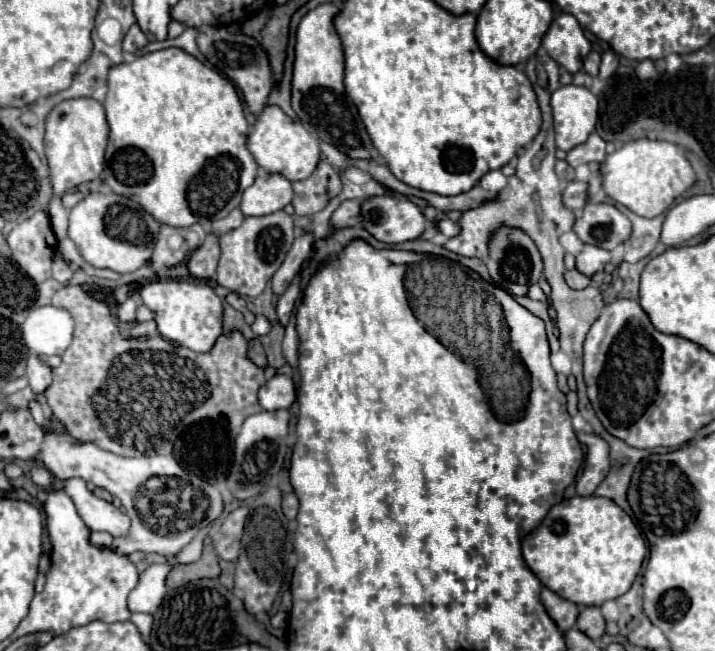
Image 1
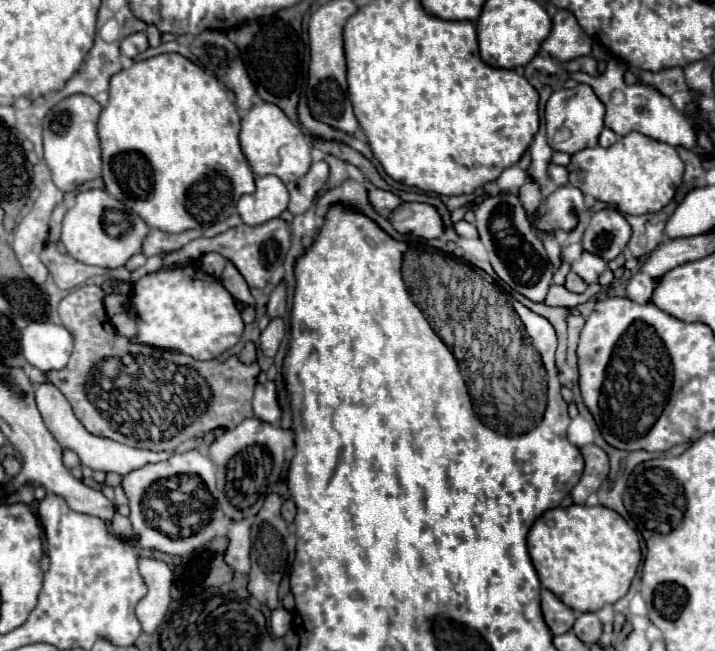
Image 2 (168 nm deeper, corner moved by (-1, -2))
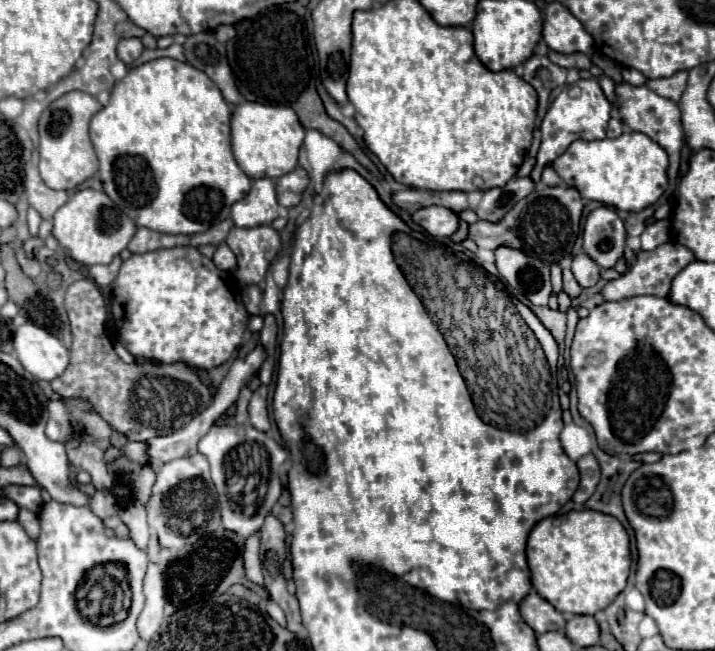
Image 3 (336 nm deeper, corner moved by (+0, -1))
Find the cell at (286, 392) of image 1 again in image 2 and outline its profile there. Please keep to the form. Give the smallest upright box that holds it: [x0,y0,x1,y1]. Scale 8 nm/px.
[253,381,281,423]

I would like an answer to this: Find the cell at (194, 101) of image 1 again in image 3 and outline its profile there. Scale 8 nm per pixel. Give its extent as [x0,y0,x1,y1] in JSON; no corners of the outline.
[90,58,250,234]

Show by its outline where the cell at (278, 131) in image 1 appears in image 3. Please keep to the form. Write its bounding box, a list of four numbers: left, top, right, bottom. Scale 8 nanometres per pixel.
[232,102,304,178]

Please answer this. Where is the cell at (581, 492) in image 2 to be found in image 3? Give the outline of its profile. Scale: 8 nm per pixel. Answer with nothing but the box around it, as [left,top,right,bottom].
[572,454,600,504]

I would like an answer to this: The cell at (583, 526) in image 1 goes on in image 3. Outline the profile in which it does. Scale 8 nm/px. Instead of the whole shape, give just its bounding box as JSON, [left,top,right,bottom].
[526,510,630,614]

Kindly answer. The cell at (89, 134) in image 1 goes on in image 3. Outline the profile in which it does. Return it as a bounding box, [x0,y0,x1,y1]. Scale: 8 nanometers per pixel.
[40,92,102,190]

